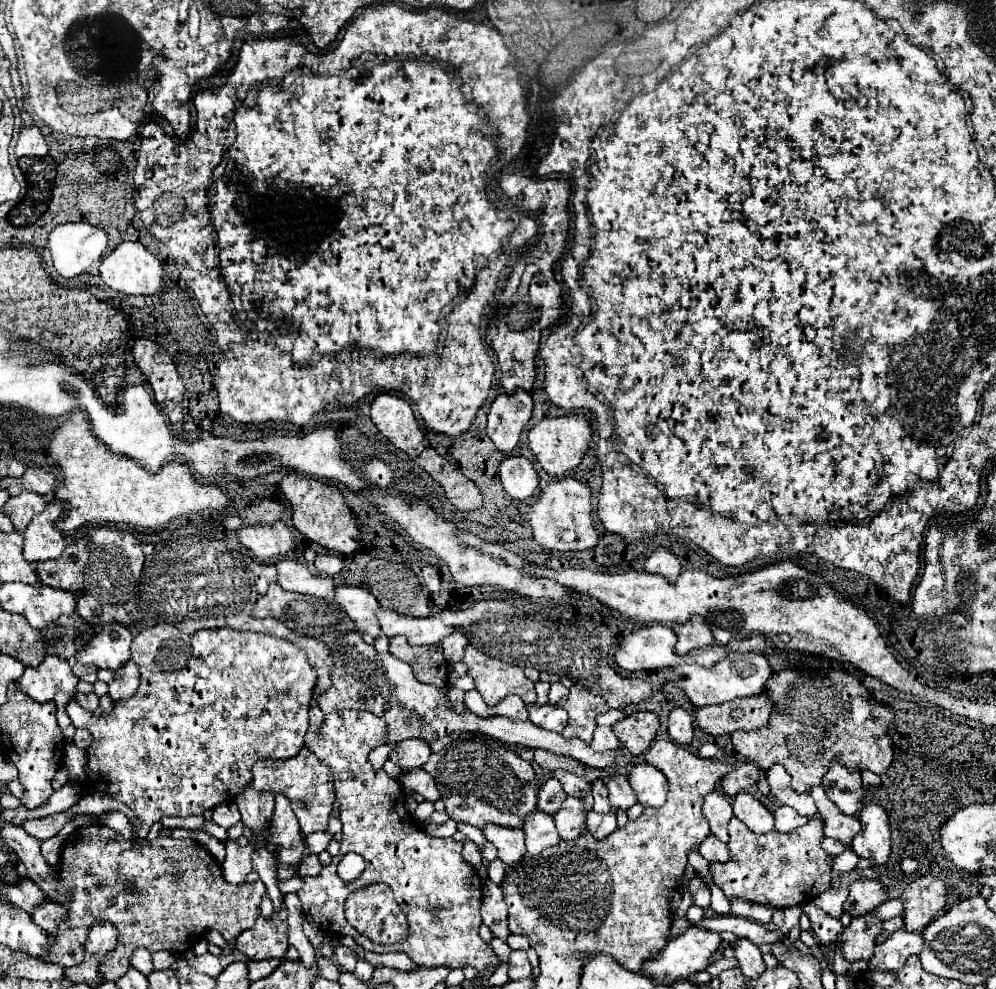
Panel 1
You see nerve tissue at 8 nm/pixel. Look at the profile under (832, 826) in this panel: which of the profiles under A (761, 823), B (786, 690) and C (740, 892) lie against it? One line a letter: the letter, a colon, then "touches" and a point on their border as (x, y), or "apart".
A: apart
B: touches (813, 787)
C: touches (823, 824)

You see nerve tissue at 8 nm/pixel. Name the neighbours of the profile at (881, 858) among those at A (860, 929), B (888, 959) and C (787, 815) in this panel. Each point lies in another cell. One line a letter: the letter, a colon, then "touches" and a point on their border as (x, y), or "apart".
A: apart
B: apart
C: apart

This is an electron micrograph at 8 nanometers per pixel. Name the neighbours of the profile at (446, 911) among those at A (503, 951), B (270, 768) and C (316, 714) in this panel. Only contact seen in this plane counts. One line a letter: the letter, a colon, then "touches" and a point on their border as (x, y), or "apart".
A: touches (495, 953)
B: touches (328, 765)
C: touches (319, 725)

